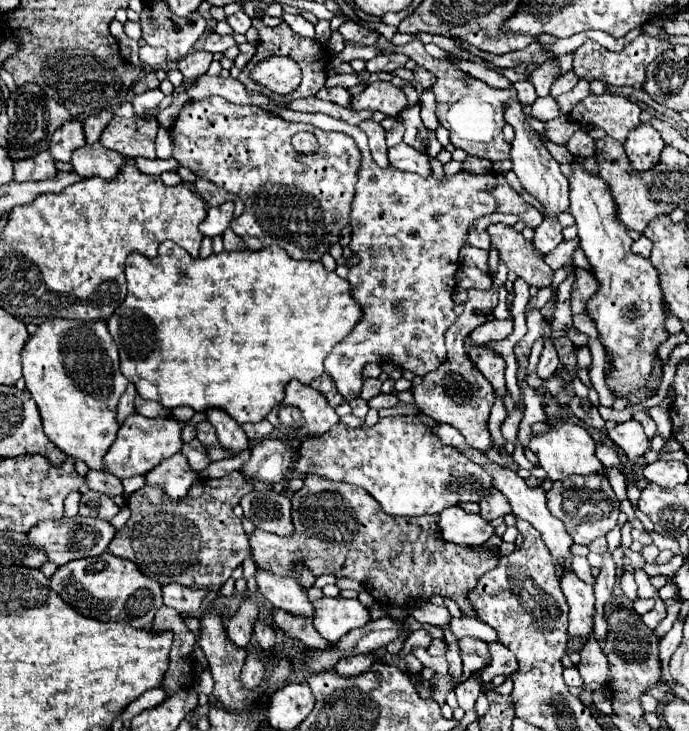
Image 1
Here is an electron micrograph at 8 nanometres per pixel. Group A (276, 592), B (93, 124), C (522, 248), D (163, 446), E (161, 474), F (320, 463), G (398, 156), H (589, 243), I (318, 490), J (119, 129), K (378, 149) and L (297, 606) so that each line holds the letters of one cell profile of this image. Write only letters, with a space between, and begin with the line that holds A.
A L
B
C
D
E
F
G
H
I
J
K

